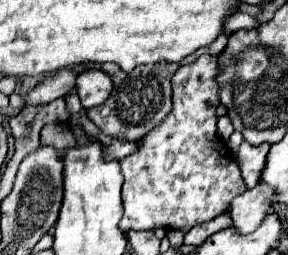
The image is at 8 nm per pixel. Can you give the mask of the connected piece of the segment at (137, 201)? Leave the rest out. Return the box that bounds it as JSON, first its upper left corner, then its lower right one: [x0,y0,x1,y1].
[119,54,247,232]

